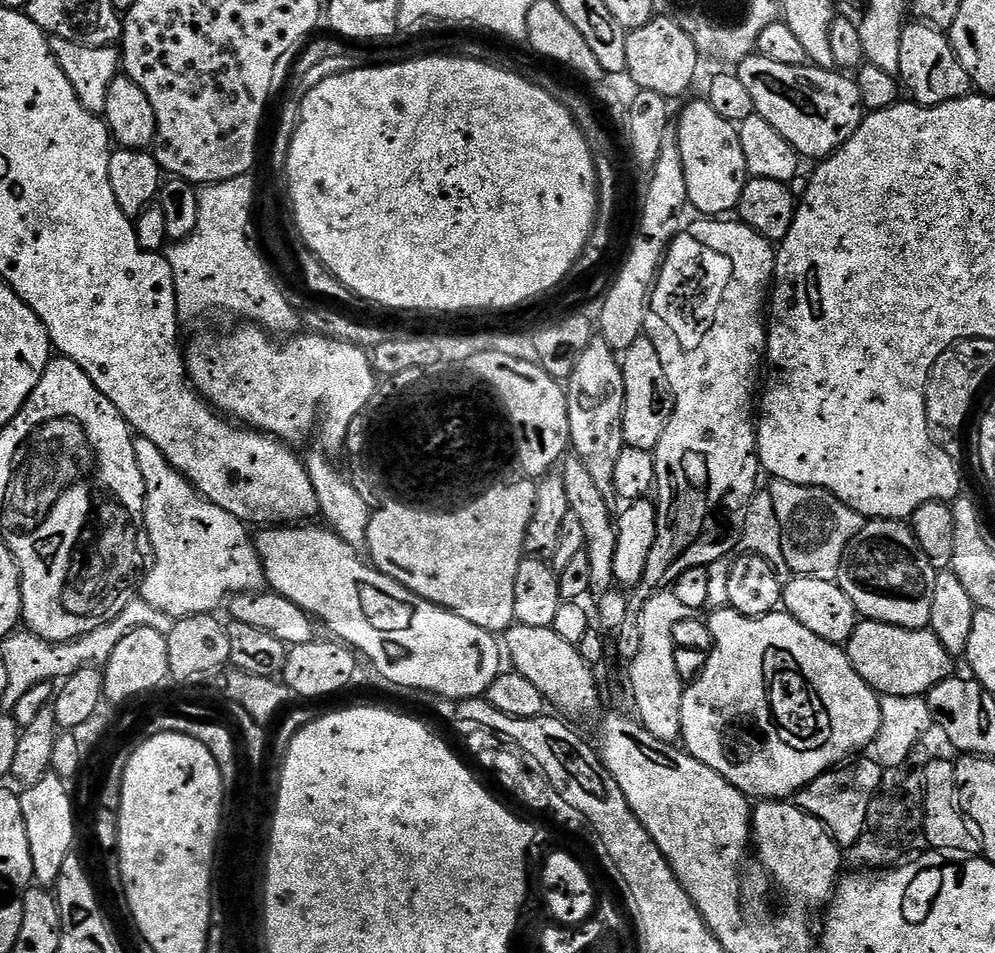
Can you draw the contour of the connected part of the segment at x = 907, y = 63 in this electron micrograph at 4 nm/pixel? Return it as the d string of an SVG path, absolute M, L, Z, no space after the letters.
M909 23L900 38L902 56L900 58L899 79L912 91L911 99L925 108L945 104L969 95L973 91L972 79L960 65L952 41L941 29L927 23Z

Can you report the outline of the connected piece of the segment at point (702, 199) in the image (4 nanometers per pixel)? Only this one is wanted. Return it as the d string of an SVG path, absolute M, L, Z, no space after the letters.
M700 98L681 110L677 144L681 148L685 170L687 203L696 207L700 211L697 213L704 218L724 218L735 213L742 190L750 179L737 125L726 122L726 118L710 110L707 99Z

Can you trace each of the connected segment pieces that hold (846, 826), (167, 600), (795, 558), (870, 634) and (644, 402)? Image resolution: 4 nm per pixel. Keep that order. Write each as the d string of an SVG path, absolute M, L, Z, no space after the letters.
M864 758L853 759L843 766L833 768L831 772L824 772L794 797L796 807L823 822L829 834L844 850L851 848L854 842L858 842L866 826L870 802L875 798L885 773L885 769L881 768L875 759L860 759Z
M137 439L134 454L138 458L144 479L144 524L148 527L154 561L140 583L139 599L152 604L163 614L179 618L215 613L215 608L220 603L221 607L229 597L238 592L263 591L267 587L264 562L244 521L234 518L234 514L224 512L221 508L212 507L179 470L170 466L170 462L162 454L162 450L154 446L154 442Z
M773 479L771 483L766 490L774 502L774 514L778 514L778 526L782 530L782 554L786 554L789 573L836 580L840 575L842 554L846 554L846 546L865 524L865 517L824 488L791 484L778 479Z
M861 619L854 634L850 634L846 651L856 673L880 696L924 696L934 686L938 686L953 675L954 658L946 650L946 646L938 642L938 638L931 630L899 628L886 622Z
M641 338L623 352L619 363L625 380L624 420L621 423L624 443L630 448L652 452L662 438L662 430L666 430L670 415L670 393L662 358L658 358L652 340Z

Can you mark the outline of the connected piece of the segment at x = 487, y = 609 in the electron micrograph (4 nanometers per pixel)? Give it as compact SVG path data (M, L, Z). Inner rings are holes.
M527 478L515 481L512 484L501 485L497 491L491 492L491 496L484 496L484 500L480 500L480 504L476 504L473 508L468 508L468 512L459 512L456 516L420 516L420 512L408 512L408 508L404 508L399 503L388 502L385 508L379 509L377 507L372 513L370 526L368 527L368 547L366 552L370 557L371 563L376 565L378 571L390 578L394 578L394 582L406 586L406 590L410 590L415 596L420 596L427 603L436 604L440 608L446 609L447 612L456 612L458 618L466 618L466 622L474 622L474 626L478 626L482 630L493 634L504 634L516 623L516 615L514 614L514 578L518 578L518 566L526 556L524 539L532 521L535 501L536 484Z

